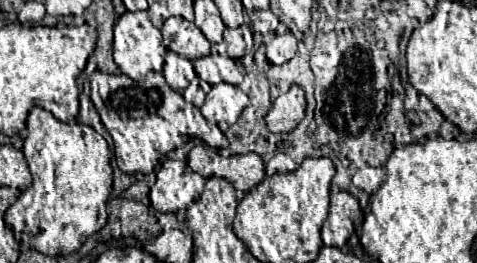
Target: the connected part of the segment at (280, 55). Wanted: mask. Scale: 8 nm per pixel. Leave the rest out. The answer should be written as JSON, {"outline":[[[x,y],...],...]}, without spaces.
{"outline":[[[288,30],[284,34],[278,34],[272,42],[268,42],[266,46],[266,56],[272,64],[284,64],[288,62],[298,50],[298,40],[296,36]]]}

